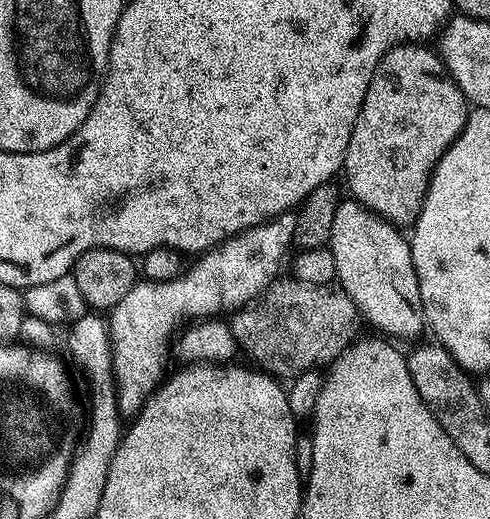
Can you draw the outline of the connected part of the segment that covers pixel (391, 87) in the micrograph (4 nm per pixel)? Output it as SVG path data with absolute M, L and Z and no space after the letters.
M419 43L393 45L380 59L343 156L341 173L347 176L350 196L396 227L414 226L431 182L431 172L437 167L441 155L445 155L447 148L459 137L469 112L467 98L449 75L438 52L423 47Z

